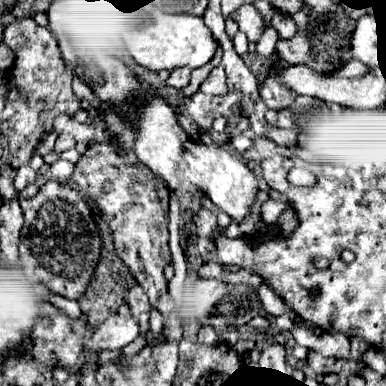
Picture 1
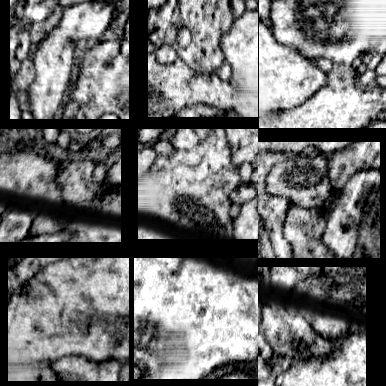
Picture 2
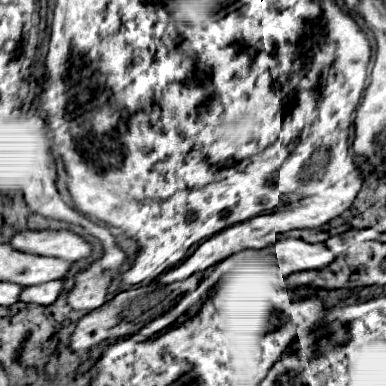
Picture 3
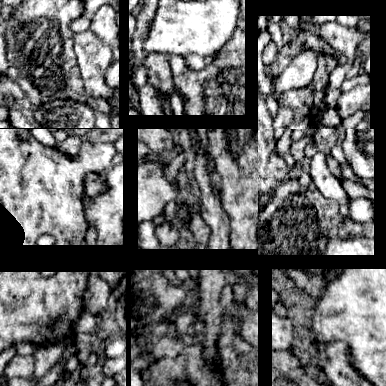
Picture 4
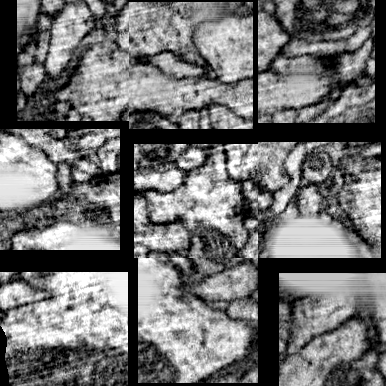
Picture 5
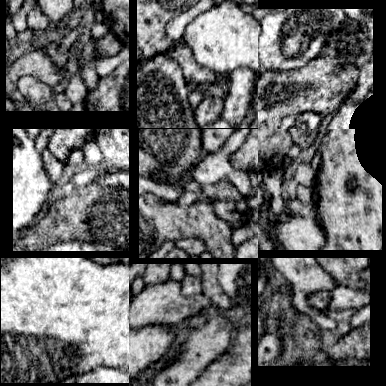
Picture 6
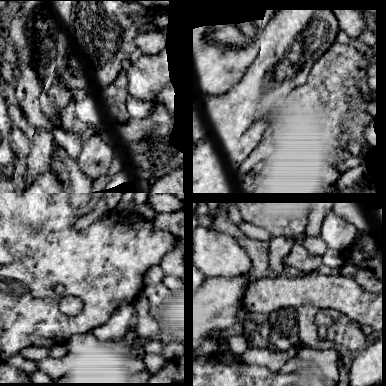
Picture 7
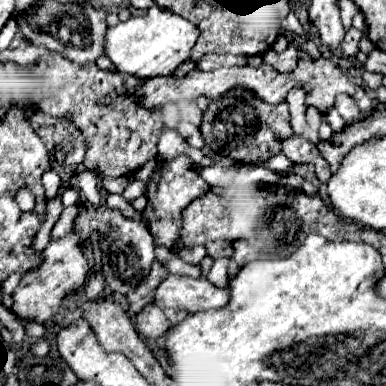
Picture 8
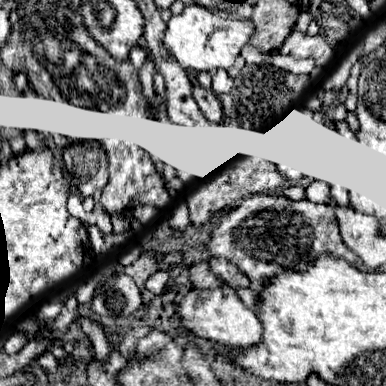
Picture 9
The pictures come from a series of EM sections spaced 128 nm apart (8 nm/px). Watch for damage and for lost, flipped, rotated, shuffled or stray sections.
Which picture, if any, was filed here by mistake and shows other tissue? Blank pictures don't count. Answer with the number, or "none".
3

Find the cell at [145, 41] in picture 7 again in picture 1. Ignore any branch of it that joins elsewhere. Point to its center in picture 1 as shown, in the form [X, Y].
[39, 88]

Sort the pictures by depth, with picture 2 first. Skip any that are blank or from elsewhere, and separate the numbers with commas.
2, 5, 8, 6, 9, 4, 1, 7

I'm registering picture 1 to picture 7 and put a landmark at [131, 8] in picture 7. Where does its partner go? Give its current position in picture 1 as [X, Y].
[6, 208]

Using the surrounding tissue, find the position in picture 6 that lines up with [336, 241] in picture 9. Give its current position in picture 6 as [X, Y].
[47, 232]

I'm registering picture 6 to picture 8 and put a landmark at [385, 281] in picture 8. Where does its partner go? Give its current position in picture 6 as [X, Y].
[6, 288]

